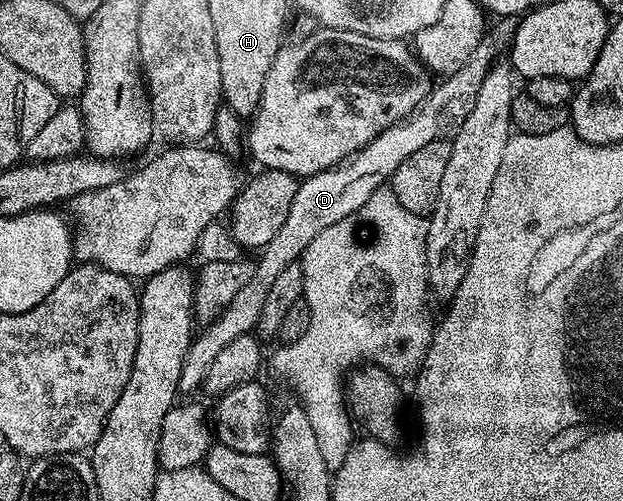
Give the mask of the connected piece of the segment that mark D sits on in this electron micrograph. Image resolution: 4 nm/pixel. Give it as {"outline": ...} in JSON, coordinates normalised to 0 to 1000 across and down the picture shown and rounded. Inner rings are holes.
{"outline":[[[775,100],[761,104],[754,122],[724,154],[714,156],[708,164],[713,168],[708,174],[705,168],[655,238],[640,246],[637,253],[620,257],[594,289],[584,293],[576,307],[567,309],[551,329],[541,329],[531,341],[512,341],[507,349],[496,349],[480,359],[482,375],[478,385],[472,389],[472,409],[465,409],[465,427],[459,433],[459,443],[453,447],[453,457],[446,457],[446,465],[440,465],[440,481],[433,481],[421,497],[419,509],[424,511],[409,519],[413,535],[401,565],[382,581],[376,601],[355,625],[352,635],[329,651],[323,669],[319,663],[310,675],[308,689],[302,695],[299,713],[292,721],[287,778],[291,790],[307,790],[302,788],[307,780],[316,778],[319,782],[326,774],[331,745],[337,745],[337,729],[350,715],[350,705],[356,705],[356,697],[363,697],[363,689],[369,689],[369,681],[376,681],[376,673],[401,669],[413,659],[421,609],[427,609],[427,593],[433,585],[433,577],[440,577],[440,561],[446,561],[446,553],[453,553],[459,529],[480,519],[482,511],[488,507],[491,489],[498,489],[498,481],[504,481],[504,473],[510,473],[510,465],[517,465],[517,457],[530,457],[530,449],[543,449],[543,441],[549,441],[567,429],[575,417],[581,417],[581,409],[587,409],[587,401],[594,401],[597,387],[612,379],[628,359],[629,347],[639,337],[639,329],[645,329],[645,321],[652,321],[652,313],[671,305],[671,297],[690,289],[690,281],[709,281],[711,277],[722,281],[735,265],[735,257],[742,257],[742,246],[748,242],[748,234],[754,234],[754,218],[761,218],[761,202],[767,202],[767,178],[787,132],[787,118],[782,118],[777,108]]]}

